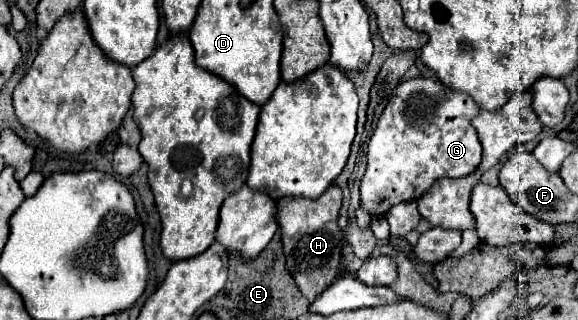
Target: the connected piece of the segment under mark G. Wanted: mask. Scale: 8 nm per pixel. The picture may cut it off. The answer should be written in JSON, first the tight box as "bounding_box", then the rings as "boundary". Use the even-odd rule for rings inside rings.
{"bounding_box":[360,77,482,215],"boundary":[[[414,77],[402,81],[386,105],[370,141],[368,141],[368,167],[362,177],[360,193],[362,205],[370,215],[384,215],[392,205],[420,199],[436,179],[442,177],[464,177],[472,173],[480,165],[482,145],[476,137],[476,129],[472,127],[472,117],[476,117],[480,107],[476,101],[460,91],[448,89],[438,79],[428,77]]]}

